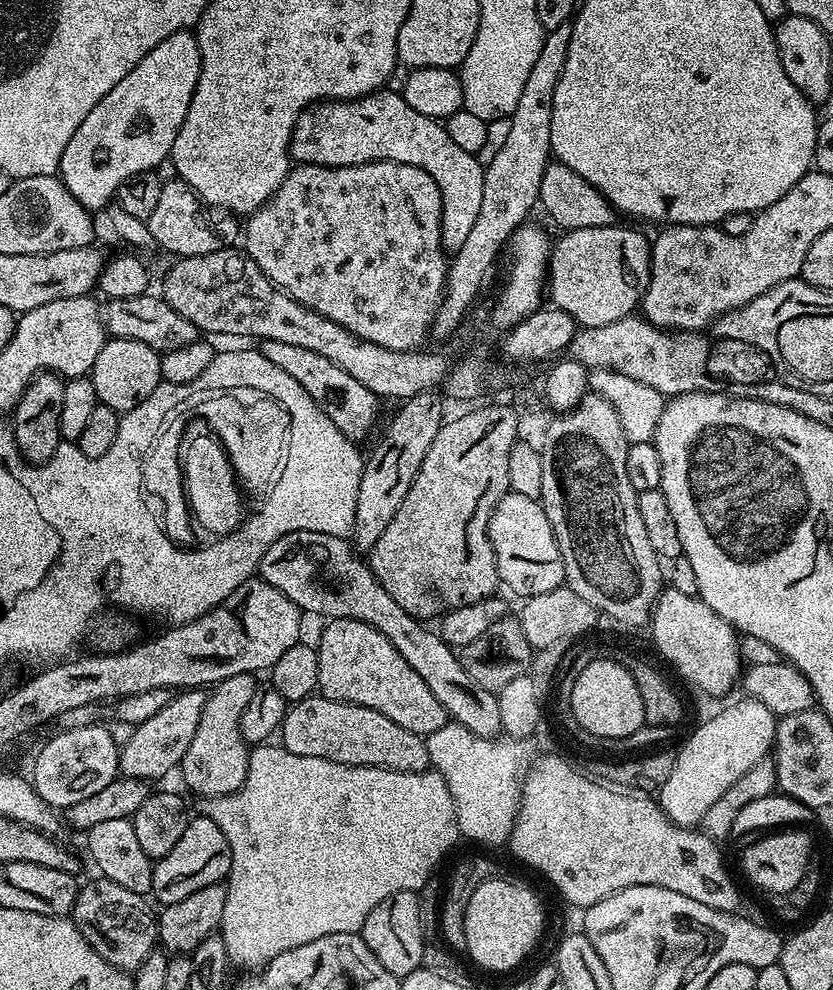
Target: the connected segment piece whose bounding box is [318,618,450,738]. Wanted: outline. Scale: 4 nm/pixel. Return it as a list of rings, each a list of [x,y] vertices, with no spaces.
[[[332,618],[325,624],[318,643],[319,695],[378,710],[390,722],[398,722],[398,726],[425,738],[438,726],[449,723],[448,712],[434,698],[430,686],[418,678],[414,666],[374,626],[347,618]]]

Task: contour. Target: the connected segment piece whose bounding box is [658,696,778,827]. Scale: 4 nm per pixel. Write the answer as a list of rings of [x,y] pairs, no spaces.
[[[742,698],[704,721],[677,749],[675,766],[658,789],[660,807],[676,824],[699,825],[710,806],[751,766],[771,753],[778,718],[757,699]]]

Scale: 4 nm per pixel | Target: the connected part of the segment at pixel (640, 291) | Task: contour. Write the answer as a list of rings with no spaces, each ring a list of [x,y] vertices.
[[[618,224],[573,228],[552,244],[546,296],[551,307],[566,310],[580,328],[597,328],[633,315],[650,282],[649,237],[644,237],[636,228],[619,228]]]

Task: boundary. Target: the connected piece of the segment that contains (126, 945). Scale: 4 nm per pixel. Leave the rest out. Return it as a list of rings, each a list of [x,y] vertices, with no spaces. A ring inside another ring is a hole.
[[[95,878],[76,893],[76,901],[70,913],[81,934],[110,962],[110,966],[134,973],[149,953],[157,947],[157,917],[148,909],[145,897],[125,890],[118,882]]]

